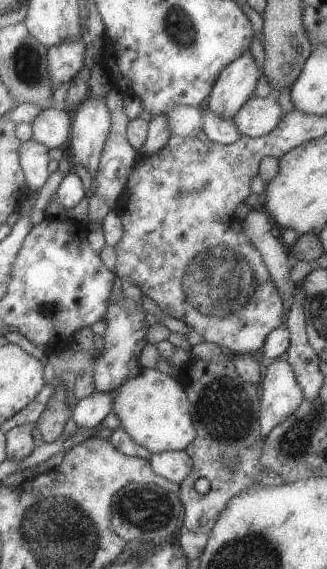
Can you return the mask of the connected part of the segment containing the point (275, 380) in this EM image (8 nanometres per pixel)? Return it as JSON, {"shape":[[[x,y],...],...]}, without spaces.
{"shape":[[[287,360],[270,361],[264,372],[264,377],[262,377],[261,384],[257,386],[260,387],[258,425],[260,427],[260,438],[263,439],[274,425],[282,423],[290,415],[290,411],[294,411],[294,408],[298,407],[298,403],[302,401],[303,395],[302,389],[300,389]]]}

